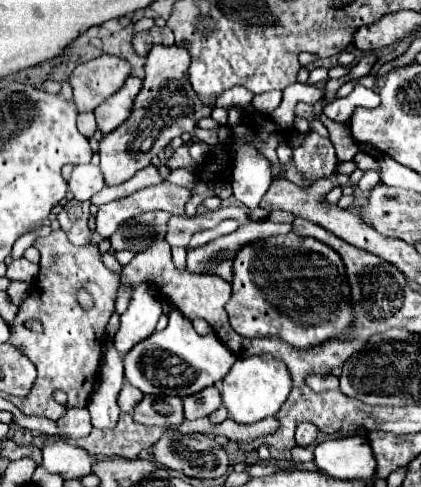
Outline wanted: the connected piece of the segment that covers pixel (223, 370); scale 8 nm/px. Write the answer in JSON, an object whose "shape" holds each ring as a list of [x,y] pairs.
{"shape":[[[172,310],[166,330],[154,332],[124,356],[124,378],[144,394],[174,394],[182,398],[222,380],[234,362],[236,356],[214,332],[200,336],[186,316]]]}

